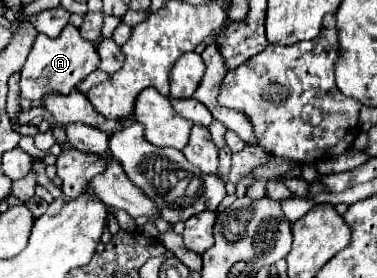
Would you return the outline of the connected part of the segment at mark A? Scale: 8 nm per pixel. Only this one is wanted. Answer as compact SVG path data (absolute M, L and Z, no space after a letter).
M68 23L56 39L42 35L36 37L32 53L28 55L28 61L22 67L20 95L30 101L36 101L42 99L44 93L48 91L70 93L80 81L84 81L92 71L96 71L98 65L100 65L100 55L96 53L96 47L90 41L82 39L80 31Z

